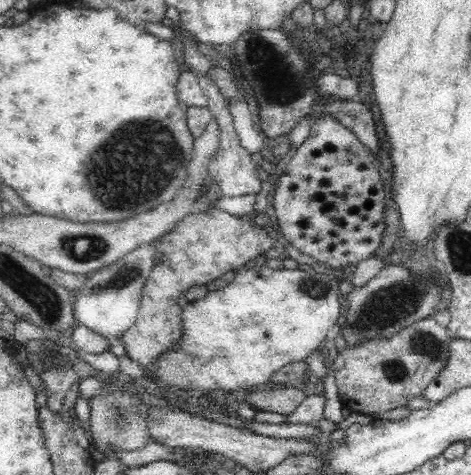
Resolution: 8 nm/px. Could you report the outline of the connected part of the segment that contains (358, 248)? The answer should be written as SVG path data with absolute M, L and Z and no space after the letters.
M325 115L312 125L312 134L296 150L296 155L279 176L273 194L273 209L278 229L284 238L304 254L332 268L342 269L367 259L380 246L384 232L384 184L371 153L360 139L340 124L335 116Z

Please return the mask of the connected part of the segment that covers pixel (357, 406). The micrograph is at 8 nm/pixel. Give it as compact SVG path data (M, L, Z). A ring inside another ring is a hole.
M434 316L423 317L409 327L402 328L389 339L364 340L356 348L344 350L336 358L336 384L342 406L350 413L378 416L385 411L398 407L407 407L413 398L422 398L430 381L433 381L447 364L450 356L451 339L447 328L440 326Z

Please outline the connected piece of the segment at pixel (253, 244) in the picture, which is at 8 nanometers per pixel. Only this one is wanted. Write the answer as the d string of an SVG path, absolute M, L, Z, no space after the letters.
M206 208L186 215L172 234L156 242L162 257L146 279L135 323L122 332L120 339L125 352L148 372L154 358L181 336L180 306L174 304L176 298L190 286L207 284L229 270L246 267L272 246L276 246L275 242L263 228L226 211Z

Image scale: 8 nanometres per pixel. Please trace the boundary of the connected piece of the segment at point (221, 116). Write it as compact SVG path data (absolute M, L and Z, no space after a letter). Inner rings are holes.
M184 62L184 67L180 68L182 68L182 72L192 71L192 73L195 74L196 81L202 88L204 95L207 97L207 107L220 127L220 150L216 152L216 158L213 160L213 164L209 169L210 171L214 171L214 175L216 175L216 184L220 187L224 196L250 196L251 194L257 194L260 191L261 186L261 182L258 179L258 173L256 172L252 157L240 144L237 132L233 125L233 118L231 117L228 107L226 107L225 99L220 95L218 88L210 81L210 78L206 73L202 74L201 72L196 72L193 68L189 67L190 65Z

